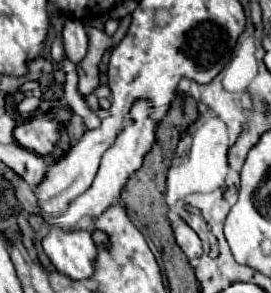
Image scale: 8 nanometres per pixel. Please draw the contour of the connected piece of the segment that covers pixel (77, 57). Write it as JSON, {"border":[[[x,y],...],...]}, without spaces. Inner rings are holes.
{"border":[[[68,18],[64,22],[64,30],[62,30],[62,36],[64,36],[64,50],[66,50],[66,56],[78,64],[86,52],[88,52],[88,36],[86,36],[86,28],[82,26],[80,20],[74,20],[74,18]]]}

